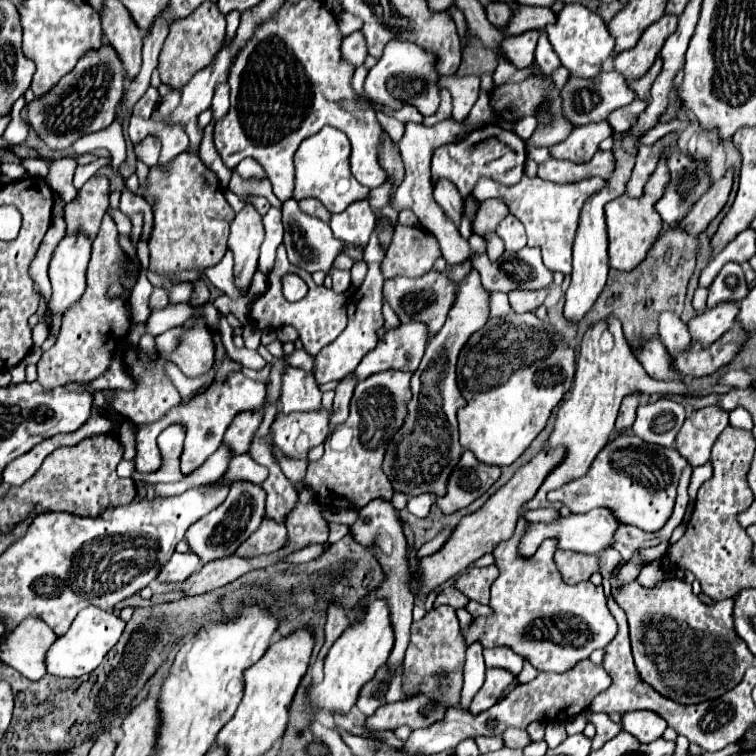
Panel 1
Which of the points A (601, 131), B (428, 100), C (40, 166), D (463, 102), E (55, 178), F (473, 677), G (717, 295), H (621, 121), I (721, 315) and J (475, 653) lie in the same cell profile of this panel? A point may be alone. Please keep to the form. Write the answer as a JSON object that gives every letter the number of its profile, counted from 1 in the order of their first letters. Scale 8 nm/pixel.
{"A":1,"B":2,"C":3,"D":4,"E":5,"F":6,"G":7,"H":8,"I":9,"J":6}

